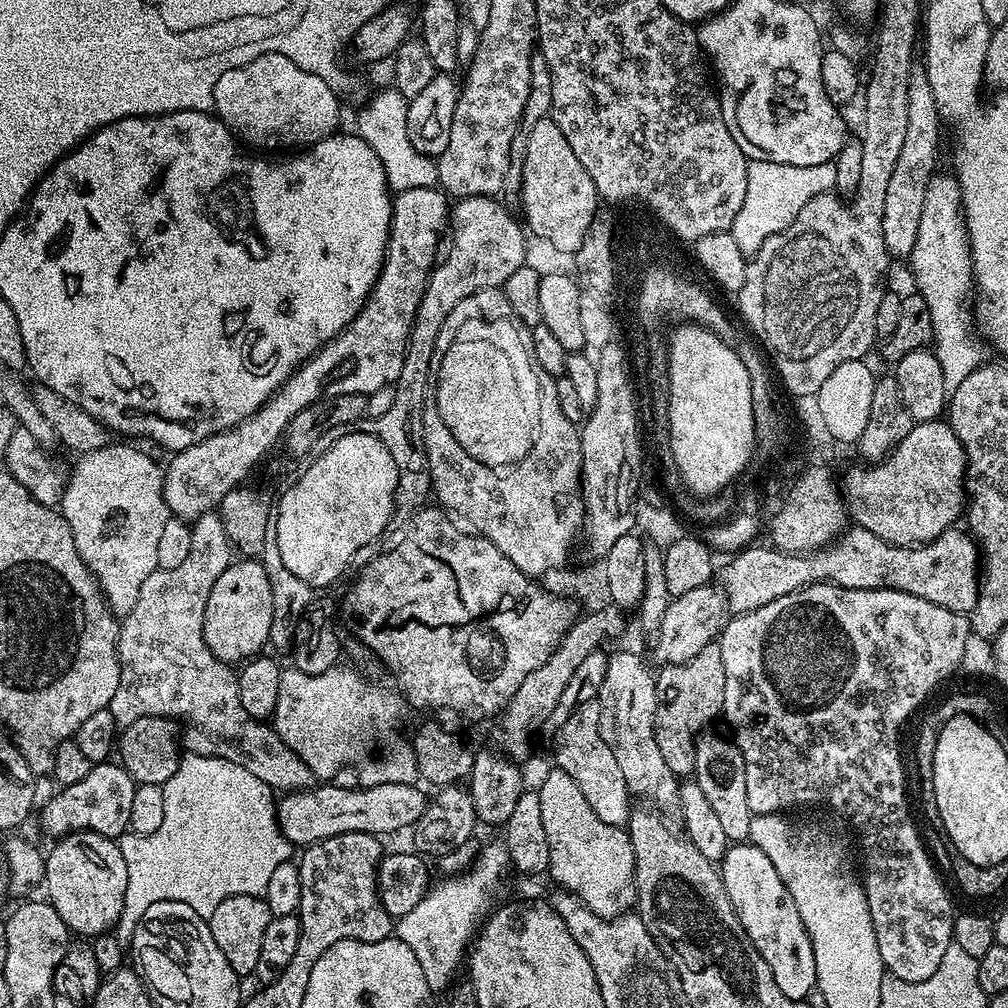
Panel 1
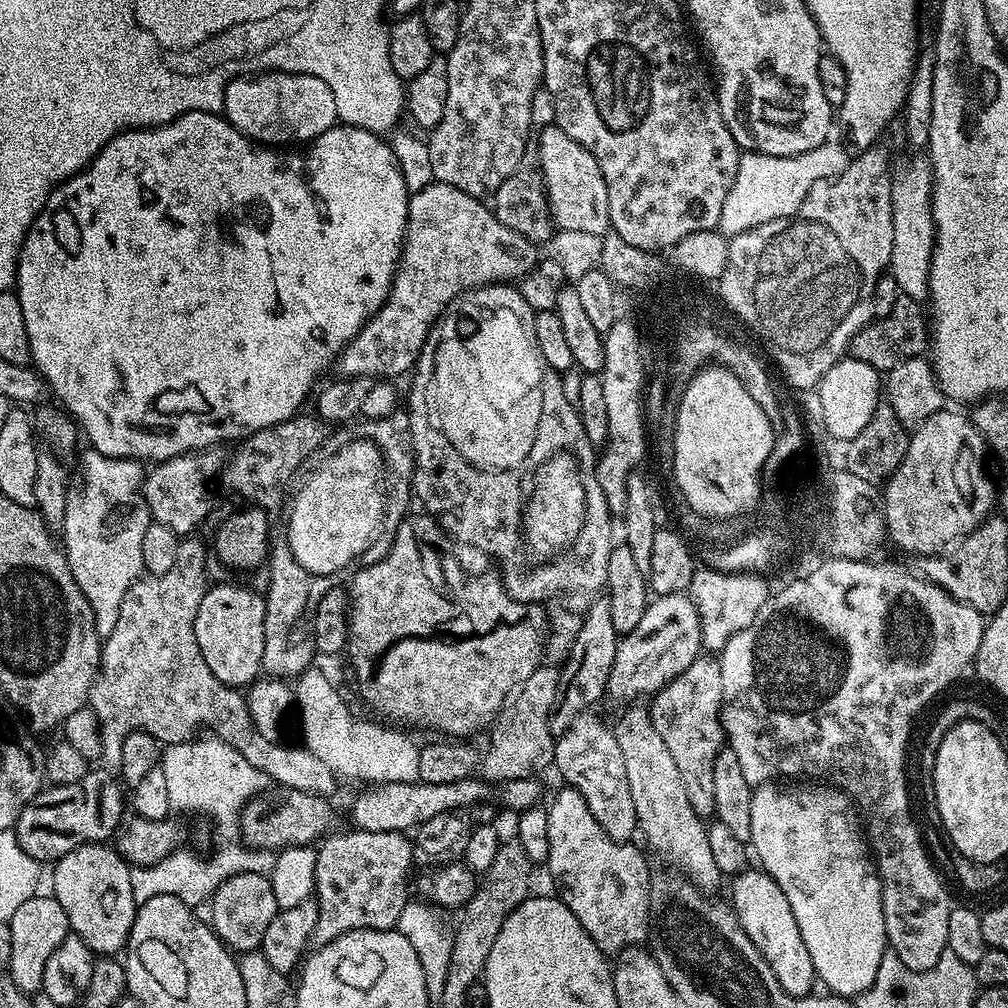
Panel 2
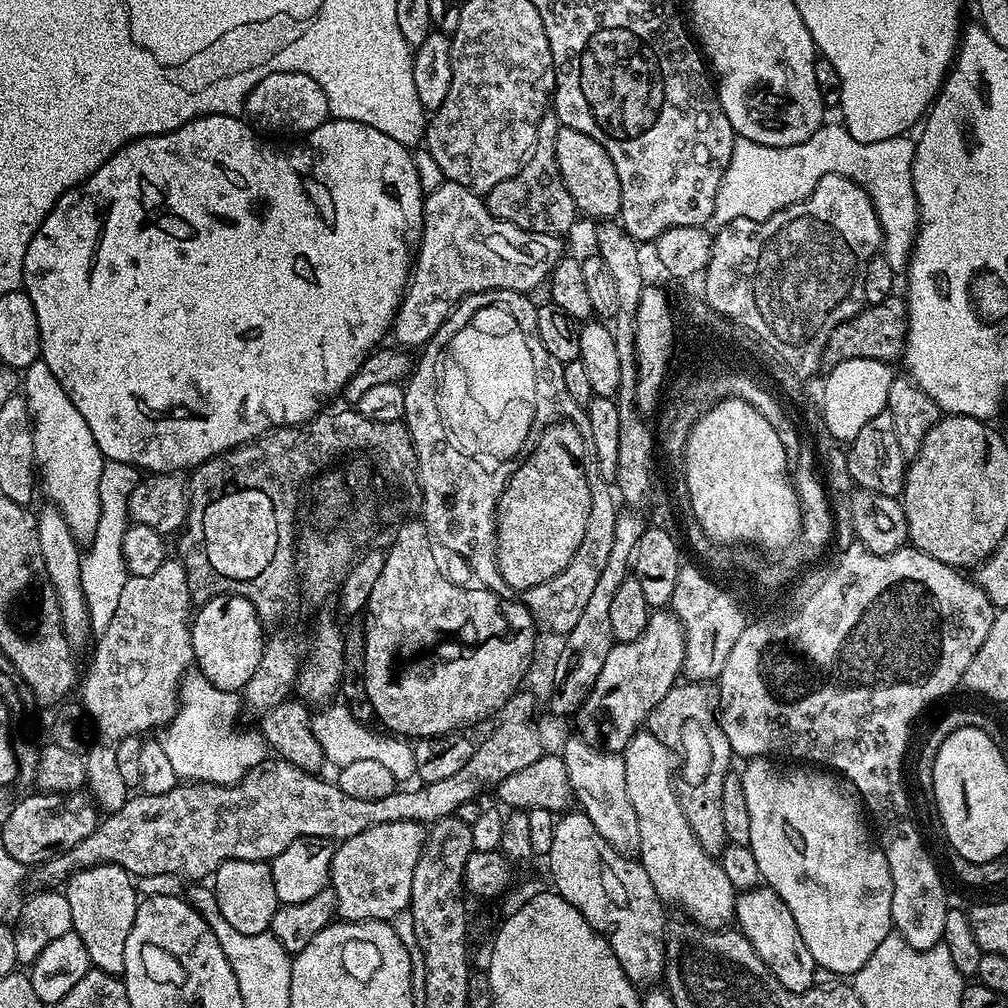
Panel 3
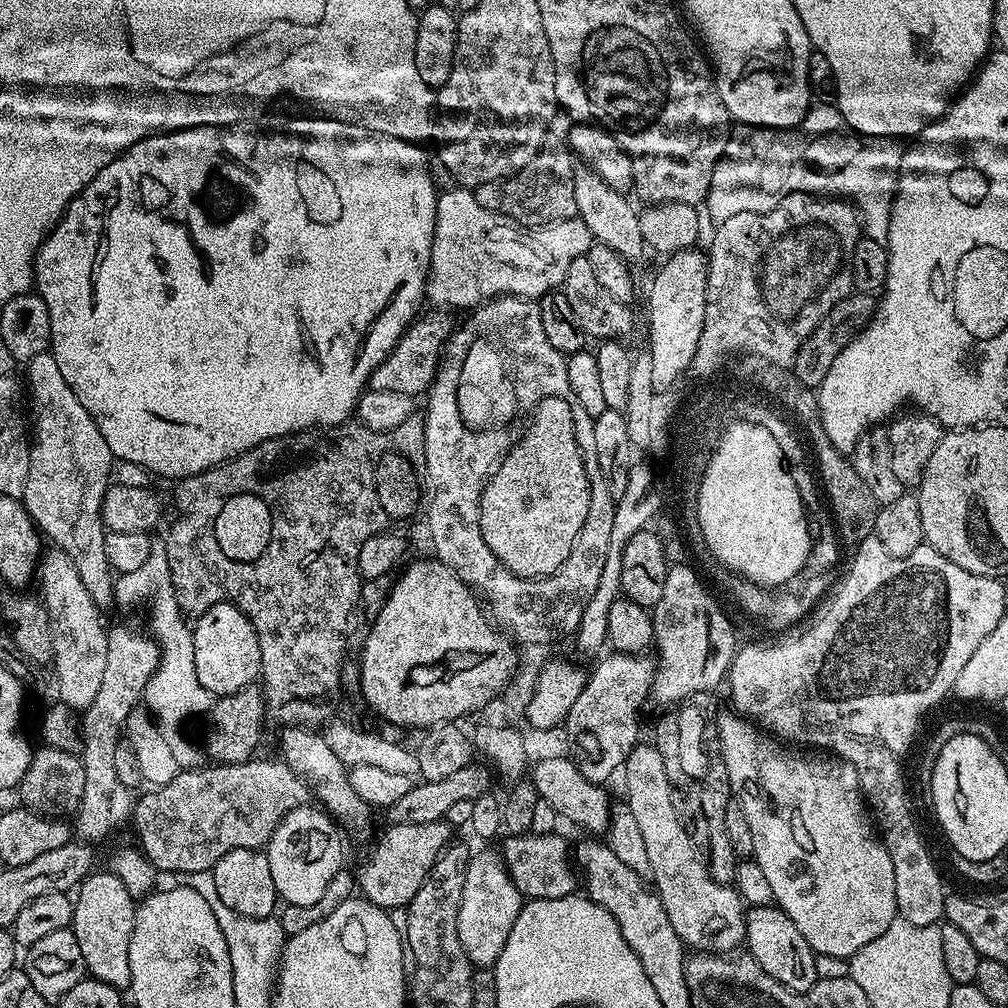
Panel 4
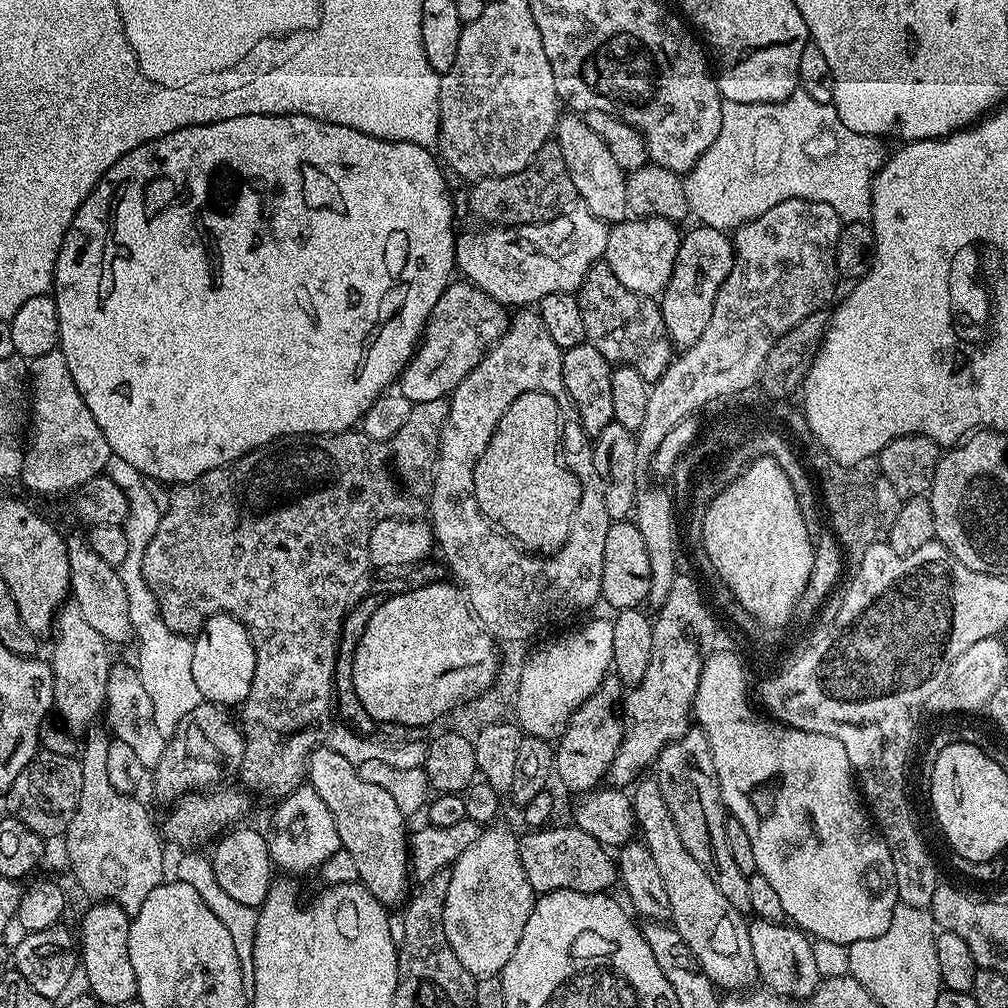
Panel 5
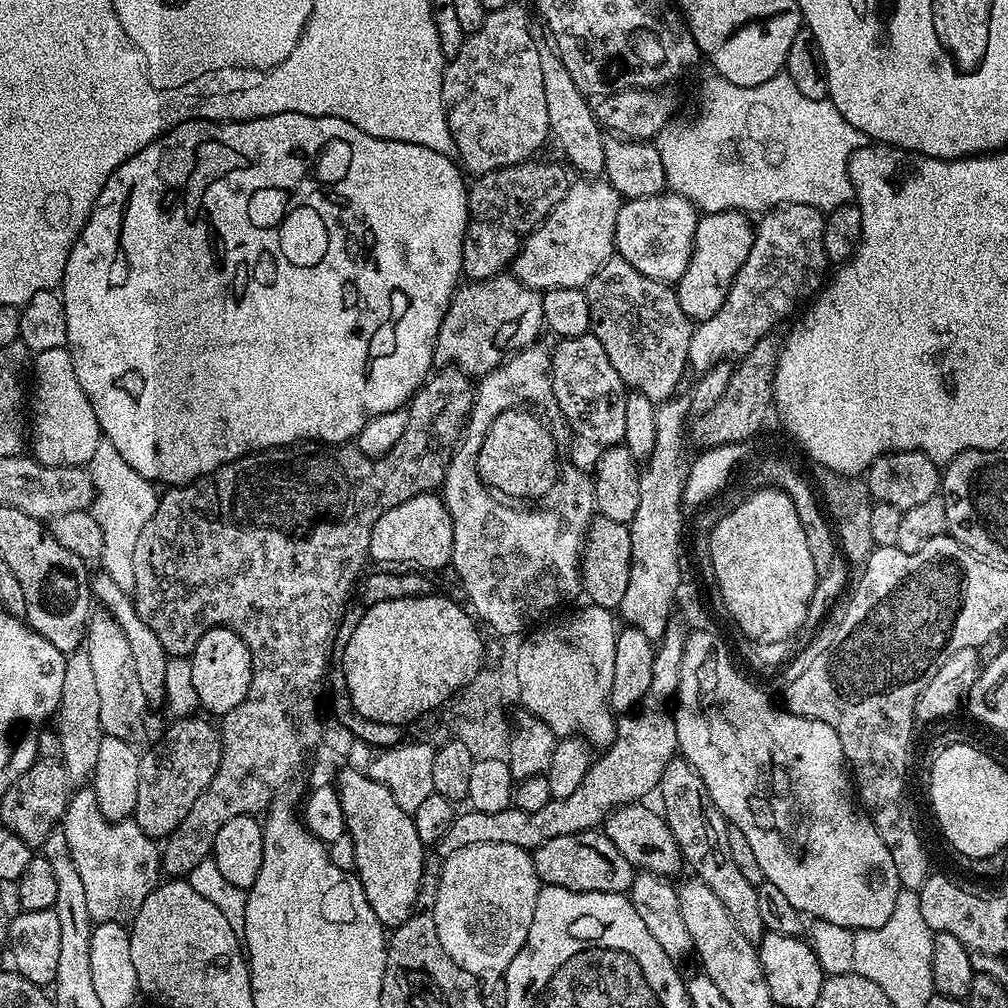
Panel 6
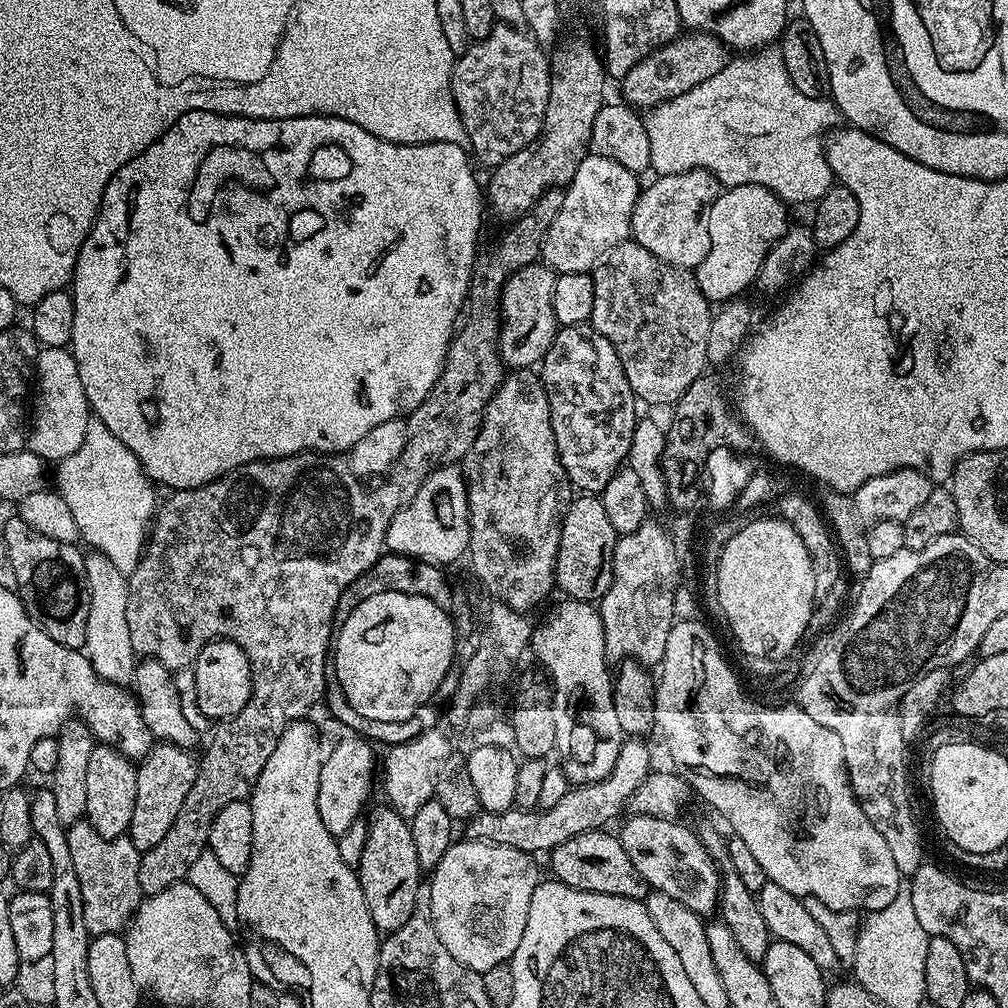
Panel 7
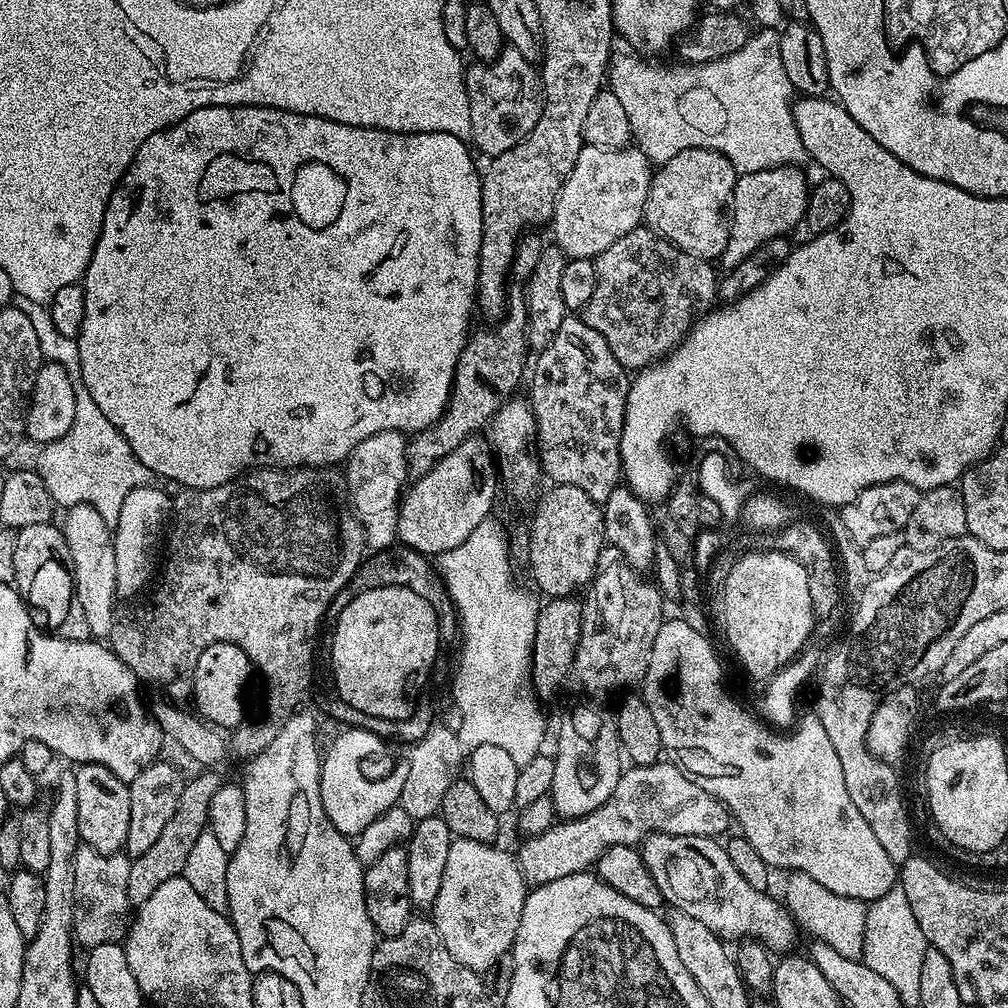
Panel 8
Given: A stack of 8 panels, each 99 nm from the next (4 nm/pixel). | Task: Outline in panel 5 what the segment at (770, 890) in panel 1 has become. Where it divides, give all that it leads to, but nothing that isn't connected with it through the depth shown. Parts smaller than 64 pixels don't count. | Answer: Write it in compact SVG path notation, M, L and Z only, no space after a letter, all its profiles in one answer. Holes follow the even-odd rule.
M753 919L749 923L748 933L750 934L750 947L754 949L756 975L759 983L767 991L776 992L779 996L789 996L791 1000L805 1000L807 996L814 994L814 990L820 985L822 978L818 974L818 966L814 962L812 940L805 933L788 922L775 924L774 922L758 919Z

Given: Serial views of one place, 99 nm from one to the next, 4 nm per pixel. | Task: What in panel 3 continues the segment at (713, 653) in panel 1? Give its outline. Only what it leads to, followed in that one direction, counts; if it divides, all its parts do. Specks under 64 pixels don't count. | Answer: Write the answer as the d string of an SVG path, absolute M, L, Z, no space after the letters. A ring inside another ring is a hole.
M677 682L650 710L646 721L647 731L662 742L671 750L675 763L678 767L674 772L674 783L676 786L676 797L682 806L682 814L686 814L686 822L690 822L690 830L694 830L694 838L698 838L698 846L706 850L706 854L717 858L724 855L725 848L728 847L728 835L726 834L726 825L722 819L722 782L728 775L728 768L734 761L734 753L730 742L726 742L726 734L722 730L718 719L718 709L720 706L720 694L717 685L712 682Z

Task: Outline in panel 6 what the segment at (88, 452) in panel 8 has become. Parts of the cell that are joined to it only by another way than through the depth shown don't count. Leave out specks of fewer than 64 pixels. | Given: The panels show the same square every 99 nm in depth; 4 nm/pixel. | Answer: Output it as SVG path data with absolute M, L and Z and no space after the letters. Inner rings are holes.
M101 439L98 450L94 450L94 456L88 460L86 467L96 491L90 511L98 526L102 528L104 543L98 561L99 567L106 574L110 574L110 578L114 578L114 583L120 589L131 593L134 590L134 546L138 542L138 534L142 534L142 526L150 522L150 517L154 515L154 510L160 501L157 485L153 481L142 478L142 474L138 474L134 466L130 466L123 460L122 454L118 454L118 450L114 450L114 446L110 446L110 442L105 439Z

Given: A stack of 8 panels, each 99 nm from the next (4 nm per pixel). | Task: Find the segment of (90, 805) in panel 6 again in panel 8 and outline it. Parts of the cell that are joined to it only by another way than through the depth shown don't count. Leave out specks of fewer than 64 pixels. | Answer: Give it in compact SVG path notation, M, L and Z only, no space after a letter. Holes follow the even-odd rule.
M81 844L74 854L74 918L72 935L75 943L87 950L94 946L121 943L130 927L130 905L126 881L130 878L132 860L115 852L107 856Z

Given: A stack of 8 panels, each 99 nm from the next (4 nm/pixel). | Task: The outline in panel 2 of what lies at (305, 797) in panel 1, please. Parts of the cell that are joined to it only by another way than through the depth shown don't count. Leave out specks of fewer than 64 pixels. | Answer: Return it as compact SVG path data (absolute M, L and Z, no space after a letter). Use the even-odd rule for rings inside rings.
M469 778L458 782L438 782L425 784L399 780L393 784L387 782L368 786L352 800L353 829L361 832L402 832L407 833L430 818L438 818L443 812L471 809L473 804L493 799L493 785L483 778Z

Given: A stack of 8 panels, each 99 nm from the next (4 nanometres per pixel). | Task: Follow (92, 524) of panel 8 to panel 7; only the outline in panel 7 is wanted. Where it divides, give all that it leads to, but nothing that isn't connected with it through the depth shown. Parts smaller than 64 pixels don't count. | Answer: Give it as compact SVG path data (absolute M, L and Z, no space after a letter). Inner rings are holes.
M92 550L84 557L84 585L88 591L88 613L83 651L103 680L121 686L131 685L138 657L130 646L130 630L126 627L128 576L119 572L110 558Z

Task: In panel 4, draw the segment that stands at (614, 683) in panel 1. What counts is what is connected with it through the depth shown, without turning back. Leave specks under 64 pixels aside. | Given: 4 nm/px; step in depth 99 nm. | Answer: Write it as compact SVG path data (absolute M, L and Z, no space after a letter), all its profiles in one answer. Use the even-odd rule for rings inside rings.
M637 743L624 759L624 796L626 807L638 822L638 831L650 858L650 880L670 918L670 926L692 950L713 954L728 954L745 943L744 917L746 905L732 884L714 882L710 870L704 865L696 843L684 829L678 810L674 810L672 787L666 778L666 766L655 743Z

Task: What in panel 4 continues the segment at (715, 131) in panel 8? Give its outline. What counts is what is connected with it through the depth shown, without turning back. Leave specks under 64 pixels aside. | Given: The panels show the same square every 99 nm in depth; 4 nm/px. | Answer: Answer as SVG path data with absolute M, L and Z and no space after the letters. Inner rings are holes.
M828 102L809 107L799 128L737 127L728 137L726 155L714 166L714 174L708 187L706 209L708 208L709 214L713 216L713 221L719 222L726 218L734 218L734 214L743 212L765 212L778 206L782 198L795 192L835 194L855 204L862 217L862 228L867 239L884 244L890 230L892 197L896 194L896 185L899 184L902 175L902 148L896 144L899 143L892 138L862 136L859 132L852 131L842 118L840 109Z

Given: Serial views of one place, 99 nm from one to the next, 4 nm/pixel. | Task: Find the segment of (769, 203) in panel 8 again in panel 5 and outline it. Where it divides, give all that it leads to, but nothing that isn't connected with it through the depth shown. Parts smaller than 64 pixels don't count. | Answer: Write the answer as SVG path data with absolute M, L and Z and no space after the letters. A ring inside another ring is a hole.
M695 227L681 235L670 282L658 300L668 337L680 350L694 346L702 338L702 330L706 330L706 322L714 314L714 298L722 282L726 282L736 257L733 237L725 229Z

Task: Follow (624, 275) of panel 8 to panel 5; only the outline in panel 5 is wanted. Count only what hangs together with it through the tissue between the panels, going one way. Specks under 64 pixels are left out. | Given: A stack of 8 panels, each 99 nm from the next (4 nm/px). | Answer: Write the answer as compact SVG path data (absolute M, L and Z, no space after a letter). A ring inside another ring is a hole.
M595 264L588 277L580 283L578 299L582 310L582 323L586 326L587 343L596 347L608 359L609 364L625 364L649 382L659 380L660 375L674 359L674 345L662 318L659 303L653 297L634 294L614 278L608 265Z

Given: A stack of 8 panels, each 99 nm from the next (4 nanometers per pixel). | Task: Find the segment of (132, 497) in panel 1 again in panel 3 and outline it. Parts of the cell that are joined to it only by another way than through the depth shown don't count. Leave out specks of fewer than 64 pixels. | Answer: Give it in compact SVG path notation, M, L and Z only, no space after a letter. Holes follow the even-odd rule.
M105 461L102 481L99 482L99 501L102 502L102 512L99 515L97 533L81 555L80 569L82 570L82 590L86 598L88 617L91 622L91 633L101 636L113 616L117 612L119 595L130 575L125 566L122 554L122 538L130 527L128 514L129 494L140 481L139 469L132 464Z

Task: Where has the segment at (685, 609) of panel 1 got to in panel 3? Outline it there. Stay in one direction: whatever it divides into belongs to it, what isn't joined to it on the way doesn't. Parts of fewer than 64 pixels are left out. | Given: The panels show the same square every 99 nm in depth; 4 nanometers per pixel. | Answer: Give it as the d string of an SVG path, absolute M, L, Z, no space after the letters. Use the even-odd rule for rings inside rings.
M668 610L653 611L646 630L642 630L634 642L615 643L607 655L588 697L574 713L574 721L580 727L579 739L605 752L623 753L630 738L645 727L650 710L654 710L681 679L685 654L680 619Z

